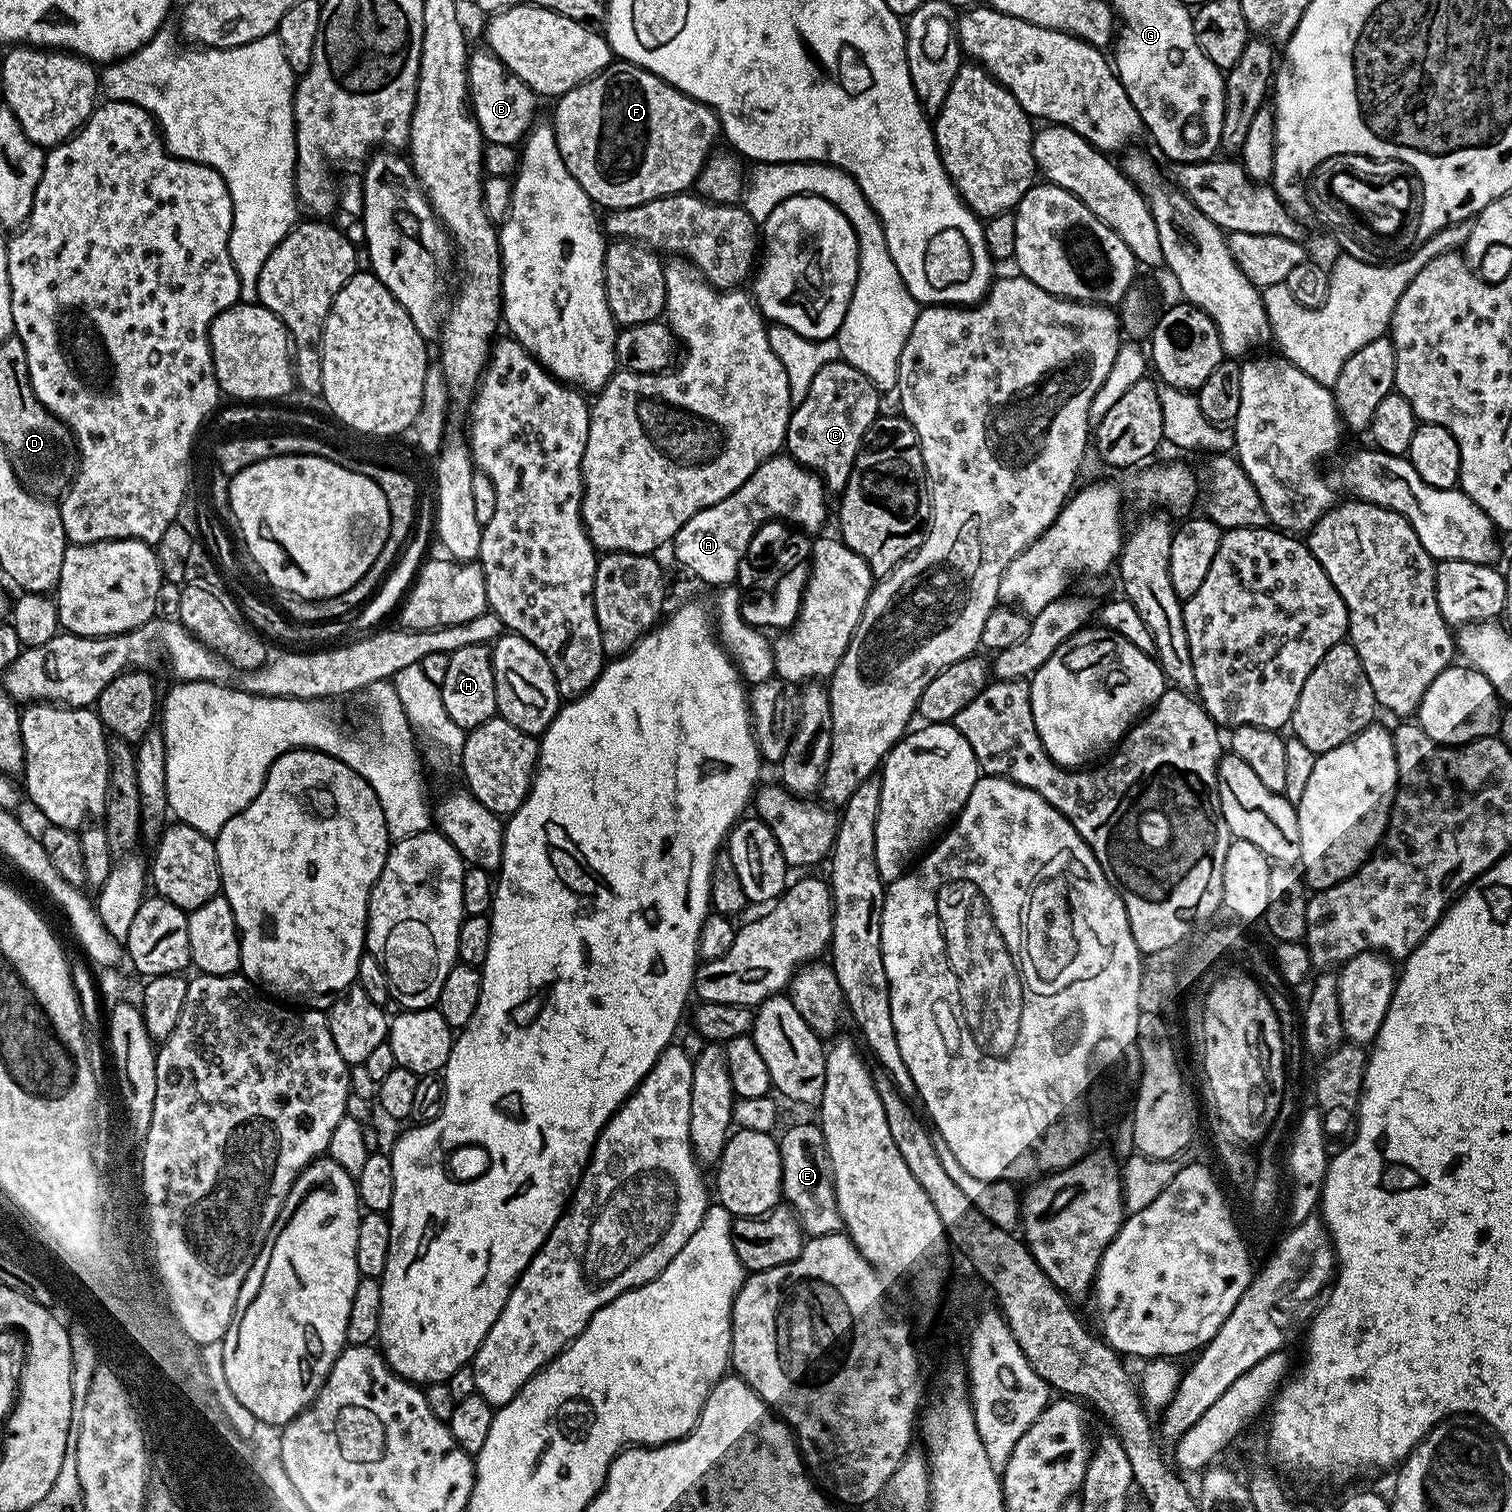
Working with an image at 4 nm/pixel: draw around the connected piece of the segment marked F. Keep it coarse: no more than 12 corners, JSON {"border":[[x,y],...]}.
{"border":[[609,64],[555,104],[593,205],[689,191],[713,108]]}

